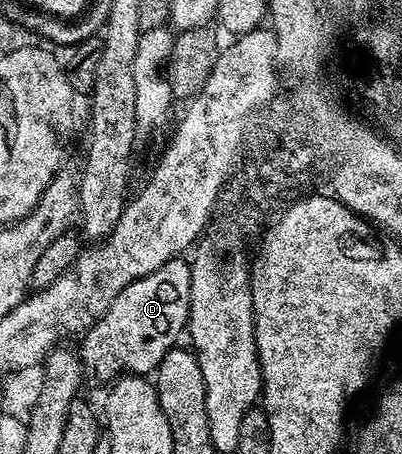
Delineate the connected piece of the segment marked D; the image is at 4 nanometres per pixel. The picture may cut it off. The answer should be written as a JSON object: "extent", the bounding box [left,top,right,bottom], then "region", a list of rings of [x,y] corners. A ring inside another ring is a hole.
{"extent":[78,257,191,384],"region":[[[176,257],[153,273],[125,285],[113,305],[82,336],[83,348],[78,348],[79,362],[88,376],[99,383],[110,384],[124,371],[132,376],[150,376],[172,347],[180,342],[190,317],[191,264]]]}

